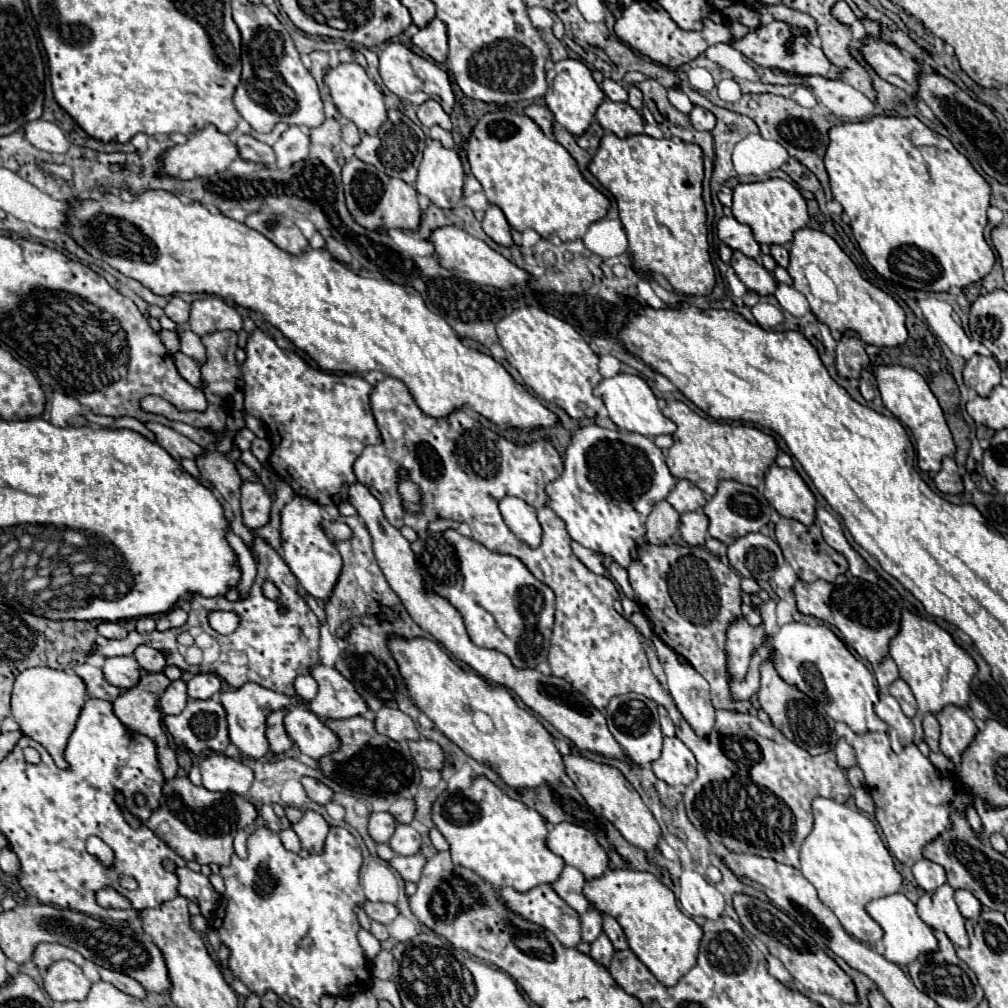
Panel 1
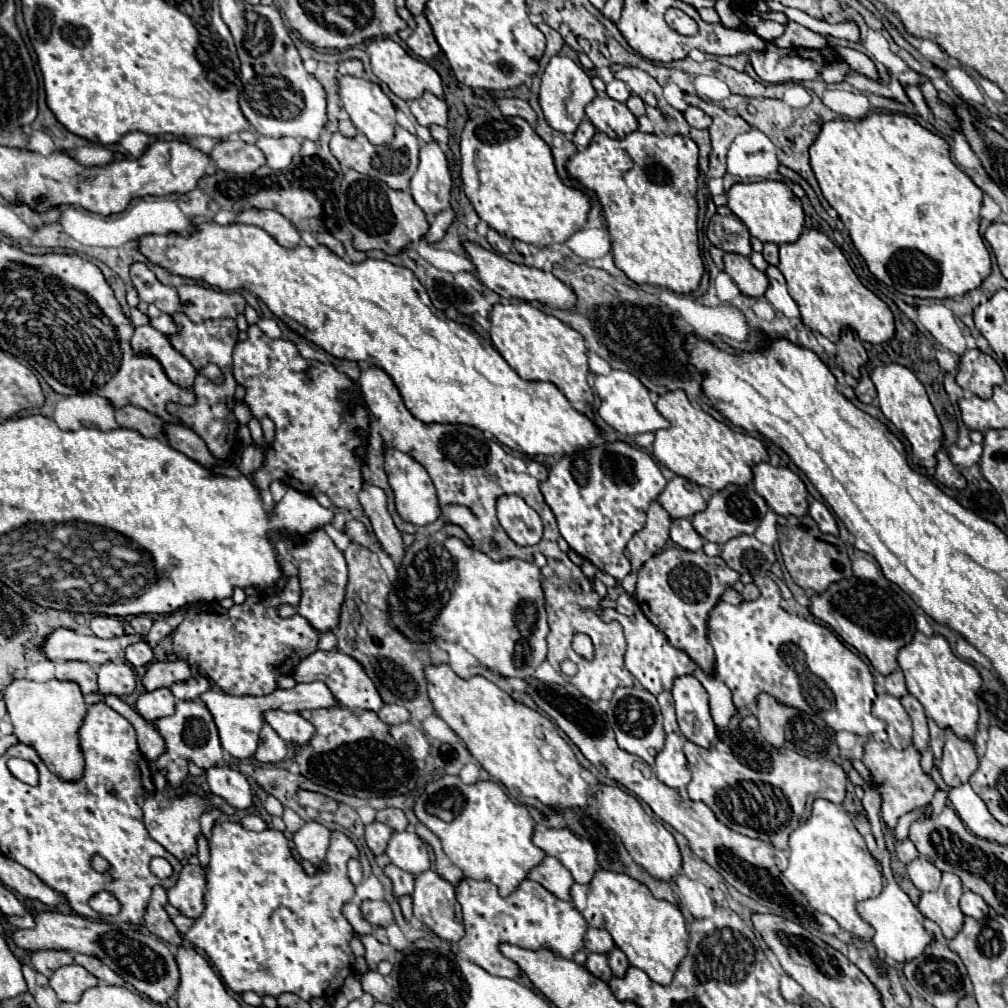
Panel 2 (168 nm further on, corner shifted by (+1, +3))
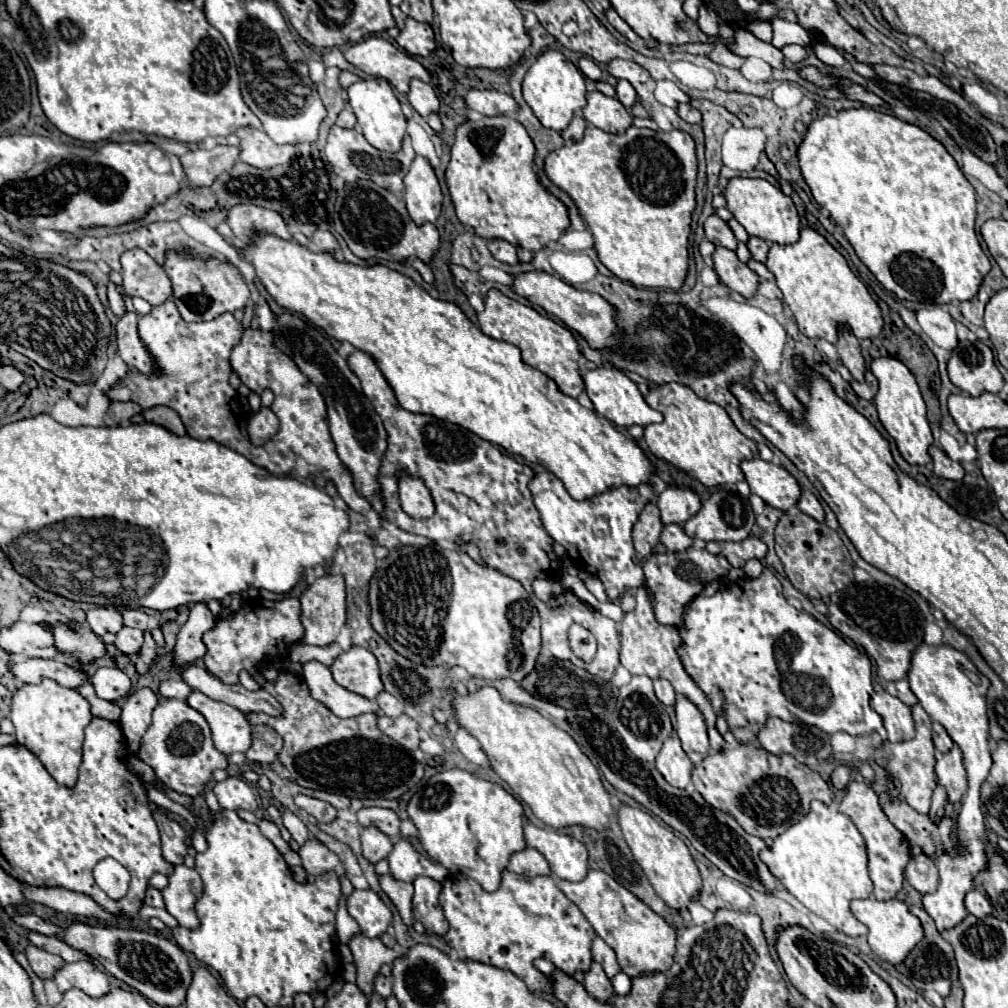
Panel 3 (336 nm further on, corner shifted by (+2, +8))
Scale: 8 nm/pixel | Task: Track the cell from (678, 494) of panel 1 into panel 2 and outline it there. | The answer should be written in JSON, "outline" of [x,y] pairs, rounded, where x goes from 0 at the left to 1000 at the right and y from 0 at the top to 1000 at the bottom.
{"outline":[[[668,473],[652,497],[666,515],[686,515],[689,509],[701,503],[693,489],[693,481],[678,473]]]}

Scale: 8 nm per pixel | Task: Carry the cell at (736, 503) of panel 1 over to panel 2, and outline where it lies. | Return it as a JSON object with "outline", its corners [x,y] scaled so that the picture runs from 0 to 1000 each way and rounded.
{"outline":[[[723,481],[717,487],[711,487],[705,497],[701,499],[701,505],[691,509],[686,519],[688,525],[699,535],[699,537],[707,537],[713,541],[719,541],[723,535],[733,533],[733,531],[747,531],[753,517],[759,513],[761,509],[761,499],[749,489],[747,481]]]}

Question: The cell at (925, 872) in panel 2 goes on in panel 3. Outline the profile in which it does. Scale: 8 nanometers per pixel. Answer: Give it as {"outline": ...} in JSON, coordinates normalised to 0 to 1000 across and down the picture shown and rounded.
{"outline":[[[913,847],[913,849],[909,849],[909,851],[905,851],[901,855],[901,859],[899,859],[899,873],[913,887],[927,885],[931,881],[931,861],[929,861],[929,857],[921,849]]]}

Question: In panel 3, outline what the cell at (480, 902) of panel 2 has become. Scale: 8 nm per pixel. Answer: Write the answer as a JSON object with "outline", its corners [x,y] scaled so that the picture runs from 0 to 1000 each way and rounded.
{"outline":[[[500,863],[496,881],[492,885],[482,885],[470,871],[464,871],[462,867],[446,867],[438,875],[437,899],[442,899],[442,913],[446,915],[446,923],[440,927],[440,933],[454,944],[456,952],[472,952],[498,962],[506,962],[516,972],[520,972],[520,976],[528,984],[548,984],[546,972],[532,972],[532,960],[528,956],[530,950],[542,950],[562,966],[569,966],[571,962],[581,964],[585,960],[585,938],[591,925],[587,917],[579,911],[575,901],[565,895],[552,879],[552,873],[548,869],[520,871],[516,867]]]}

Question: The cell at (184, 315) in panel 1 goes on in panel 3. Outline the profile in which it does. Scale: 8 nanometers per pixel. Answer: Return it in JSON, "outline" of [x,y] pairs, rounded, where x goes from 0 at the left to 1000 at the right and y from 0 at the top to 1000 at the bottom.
{"outline":[[[125,248],[121,252],[121,274],[123,290],[127,294],[139,294],[151,304],[171,294],[171,282],[163,266],[143,252],[143,248]]]}

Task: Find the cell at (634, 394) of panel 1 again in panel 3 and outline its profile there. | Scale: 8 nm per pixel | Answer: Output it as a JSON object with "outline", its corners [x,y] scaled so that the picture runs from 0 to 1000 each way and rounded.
{"outline":[[[595,363],[595,365],[583,367],[579,371],[579,381],[581,381],[581,391],[587,397],[591,409],[595,413],[607,417],[613,423],[621,423],[621,425],[629,423],[629,421],[643,423],[647,419],[657,419],[659,417],[659,413],[653,407],[643,403],[643,399],[639,397],[637,389],[633,387],[633,383],[613,365],[599,365],[599,363]]]}

